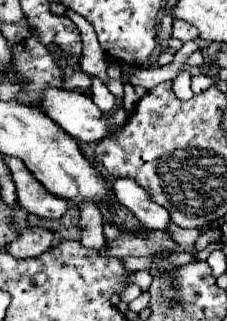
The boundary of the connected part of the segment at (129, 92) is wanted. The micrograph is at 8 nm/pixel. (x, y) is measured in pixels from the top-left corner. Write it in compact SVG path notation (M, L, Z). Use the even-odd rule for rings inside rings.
M124 84L123 103L127 103L128 112L126 114L126 120L130 120L132 114L134 114L134 110L136 110L136 104L138 104L138 96L136 96L134 87L130 84Z

